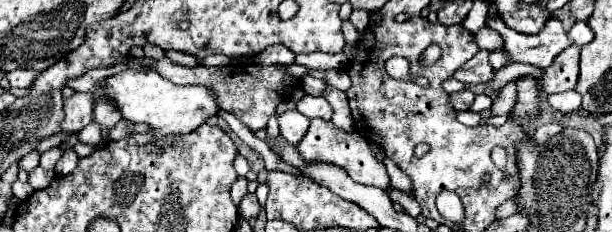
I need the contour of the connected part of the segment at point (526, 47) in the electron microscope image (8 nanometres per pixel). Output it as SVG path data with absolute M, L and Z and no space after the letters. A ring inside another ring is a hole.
M499 17L487 19L487 25L503 37L503 51L489 53L489 65L491 65L495 71L501 69L501 67L505 67L505 65L509 65L509 63L529 63L529 65L533 65L533 67L547 69L547 67L551 65L551 61L553 61L565 47L571 45L567 33L563 31L561 21L557 21L557 19L549 19L549 21L545 23L545 27L541 29L541 33L537 33L537 35L515 33L515 31L507 27Z

